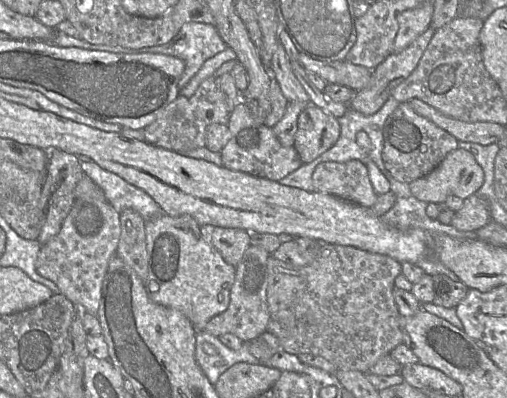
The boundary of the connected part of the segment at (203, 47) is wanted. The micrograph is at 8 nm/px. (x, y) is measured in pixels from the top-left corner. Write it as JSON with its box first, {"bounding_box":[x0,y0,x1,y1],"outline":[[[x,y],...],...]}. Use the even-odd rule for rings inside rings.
{"bounding_box":[50,23,228,90],"outline":[[[186,23],[182,26],[178,34],[167,44],[154,46],[154,47],[143,47],[143,48],[126,48],[121,46],[108,46],[108,45],[96,45],[88,43],[82,39],[77,39],[71,37],[65,33],[55,31],[54,37],[50,41],[52,44],[57,45],[59,47],[74,47],[80,48],[84,50],[92,50],[92,51],[102,51],[102,52],[110,52],[110,53],[121,53],[121,54],[164,54],[169,56],[174,56],[180,58],[185,63],[185,70],[183,75],[181,76],[178,82],[179,90],[183,89],[187,86],[190,80],[195,76],[195,74],[200,70],[203,64],[210,58],[214,57],[218,53],[225,50],[228,46],[220,37],[218,31],[215,26],[211,24],[205,23]]]}

